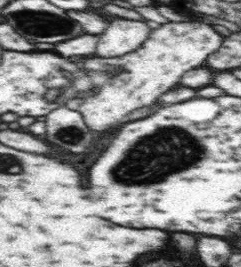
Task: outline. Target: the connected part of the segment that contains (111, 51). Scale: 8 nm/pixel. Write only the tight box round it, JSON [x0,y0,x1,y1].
[93,17,150,58]

